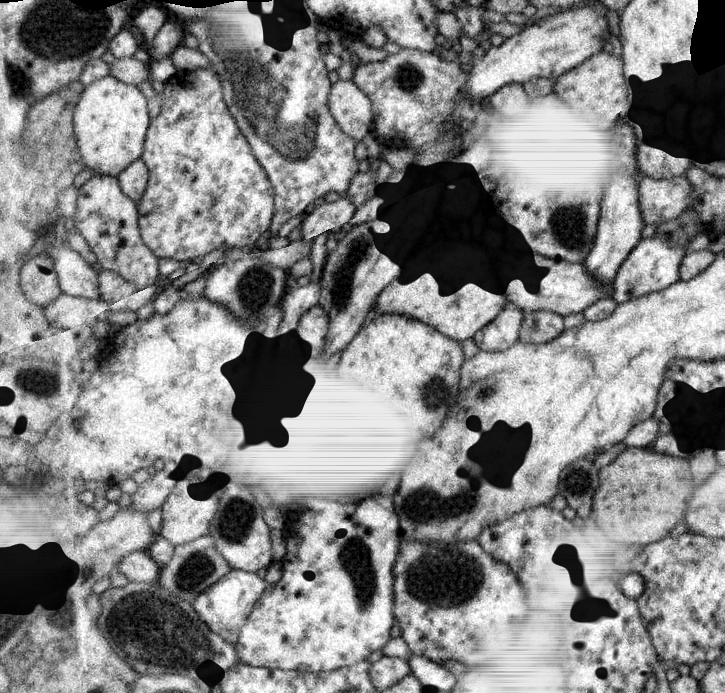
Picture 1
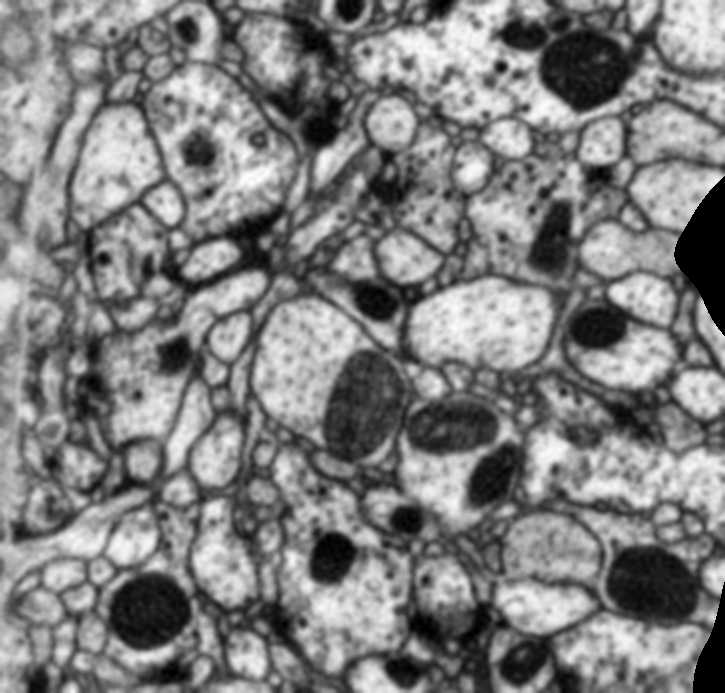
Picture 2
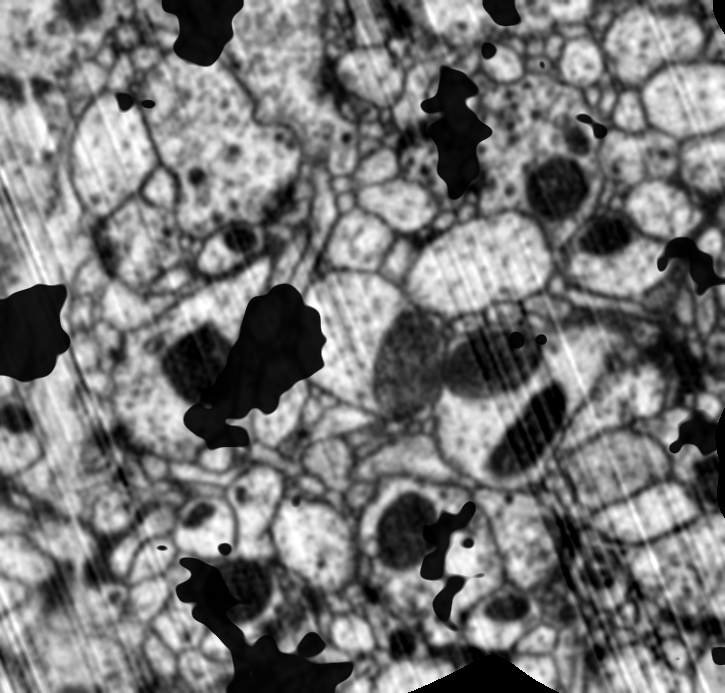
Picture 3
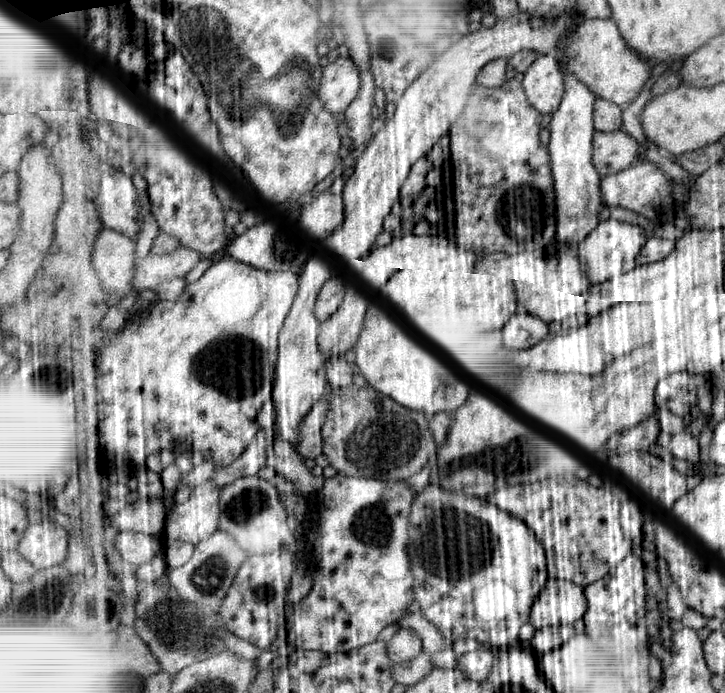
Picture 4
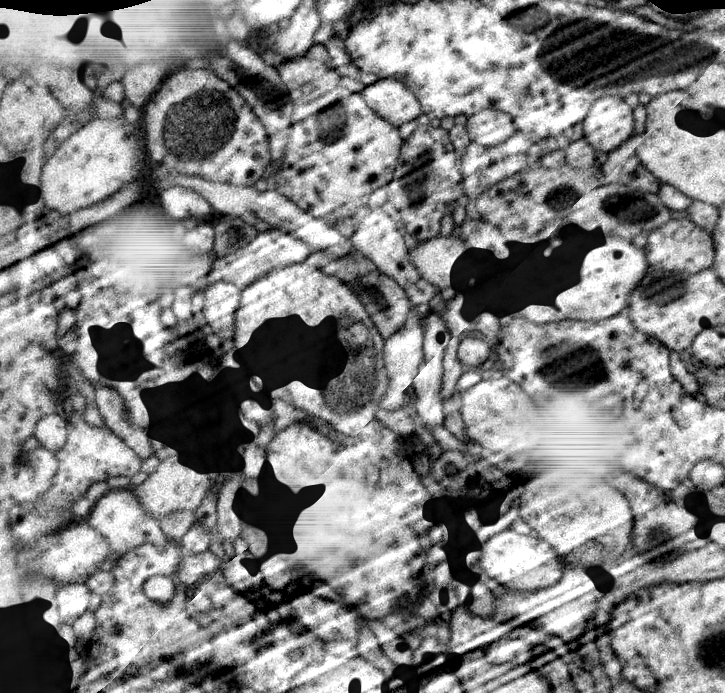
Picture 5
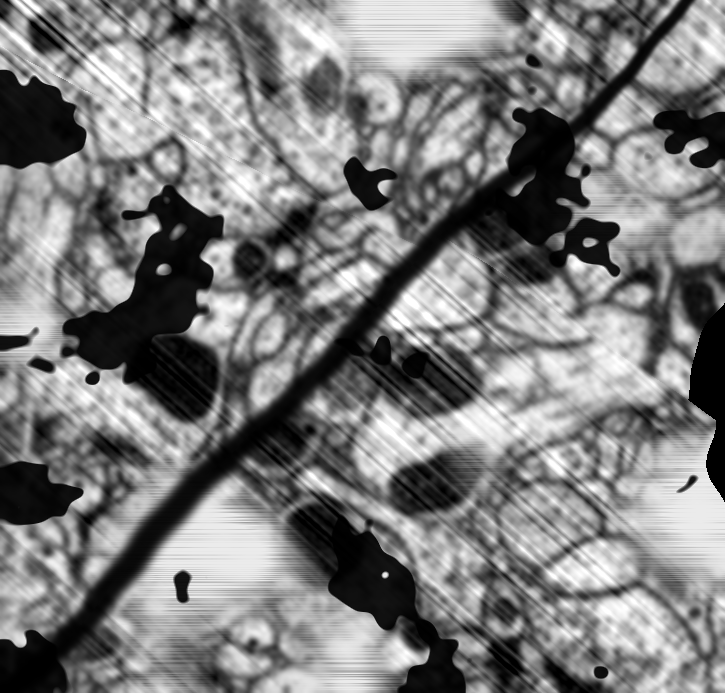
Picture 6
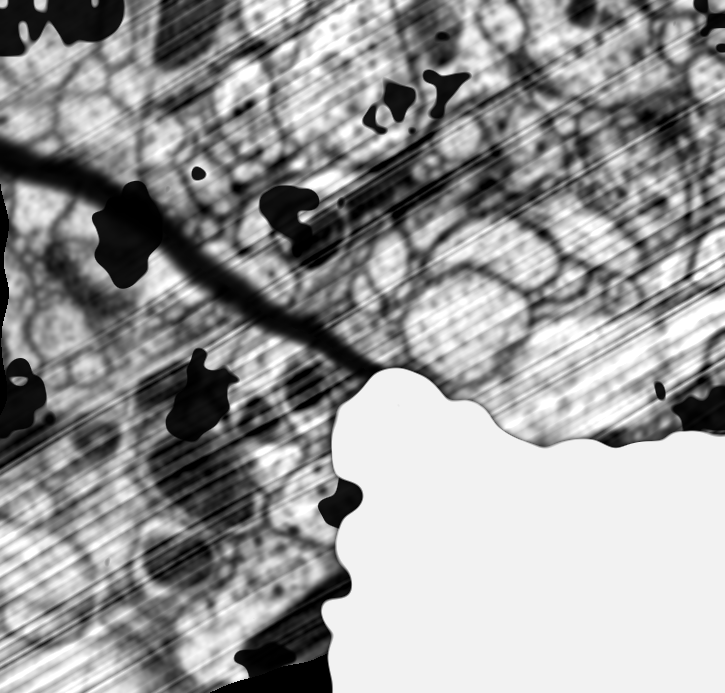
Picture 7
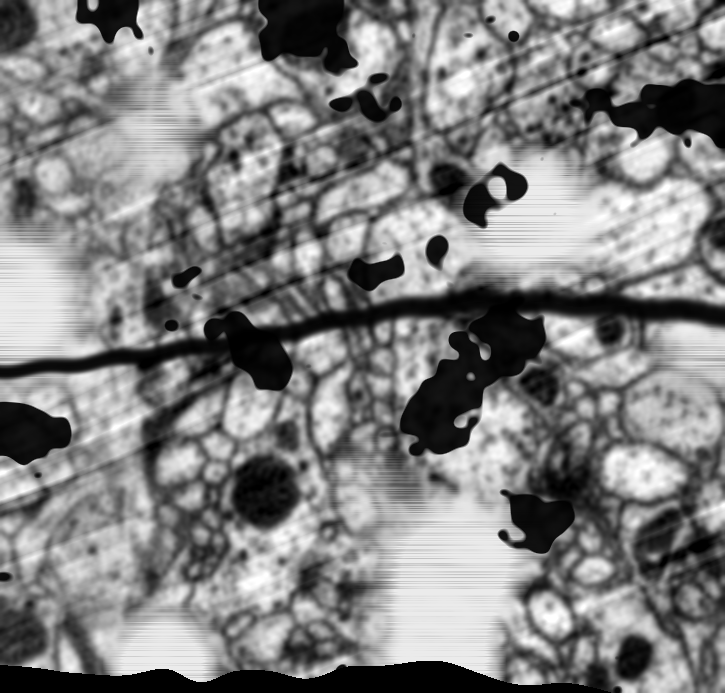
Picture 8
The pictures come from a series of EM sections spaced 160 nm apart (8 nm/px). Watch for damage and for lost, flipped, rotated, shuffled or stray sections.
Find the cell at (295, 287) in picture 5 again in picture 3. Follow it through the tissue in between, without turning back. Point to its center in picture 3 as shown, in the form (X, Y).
(360, 338)

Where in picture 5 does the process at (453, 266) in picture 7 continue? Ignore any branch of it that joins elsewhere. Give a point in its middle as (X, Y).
(587, 276)

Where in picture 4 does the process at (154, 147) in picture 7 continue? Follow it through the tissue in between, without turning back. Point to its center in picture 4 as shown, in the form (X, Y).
(114, 256)

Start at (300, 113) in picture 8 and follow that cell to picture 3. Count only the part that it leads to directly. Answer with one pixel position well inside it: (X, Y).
(162, 189)

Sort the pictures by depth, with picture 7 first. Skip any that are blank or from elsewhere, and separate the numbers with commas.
7, 1, 4, 6, 3, 2, 8, 5

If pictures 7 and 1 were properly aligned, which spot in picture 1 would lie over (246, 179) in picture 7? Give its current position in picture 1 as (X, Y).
(129, 285)

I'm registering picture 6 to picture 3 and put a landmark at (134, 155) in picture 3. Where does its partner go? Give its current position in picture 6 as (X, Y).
(148, 136)

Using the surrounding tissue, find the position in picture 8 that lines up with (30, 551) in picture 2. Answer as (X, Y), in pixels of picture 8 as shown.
(154, 430)

